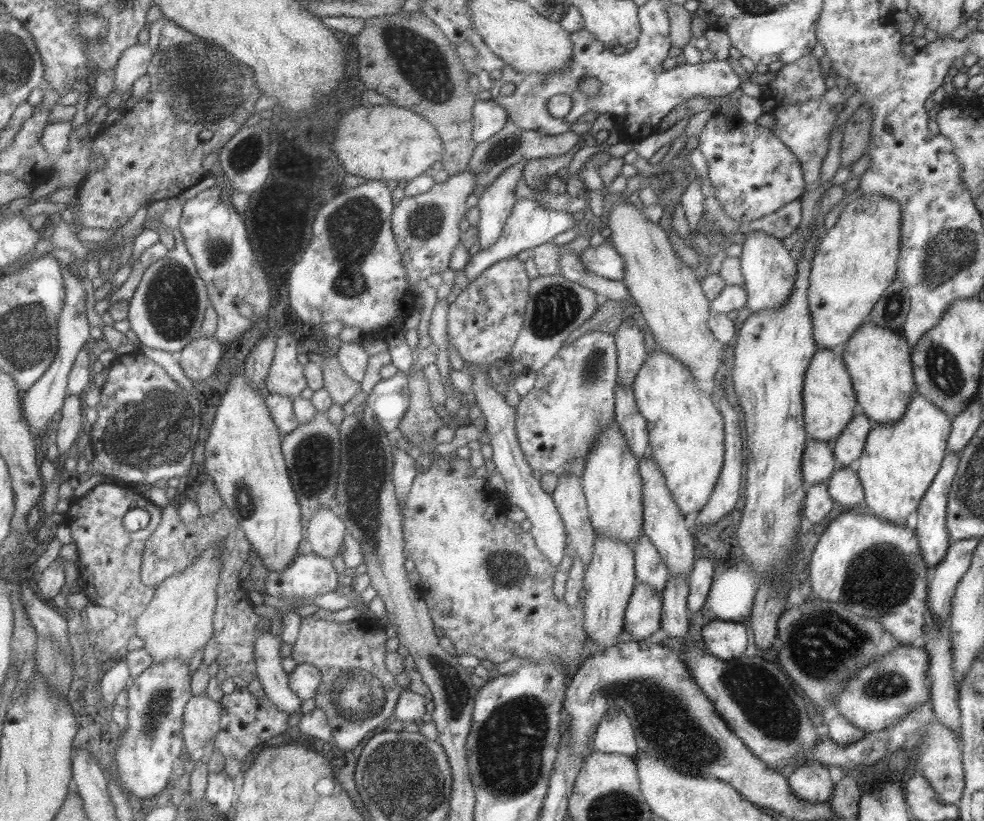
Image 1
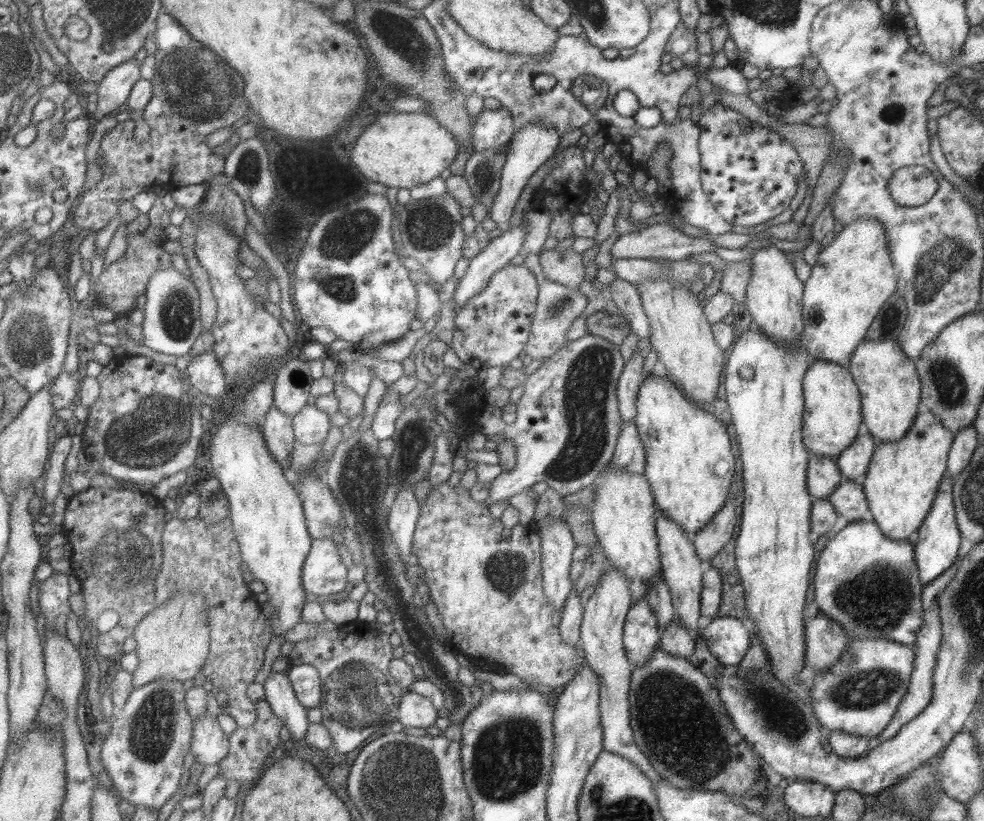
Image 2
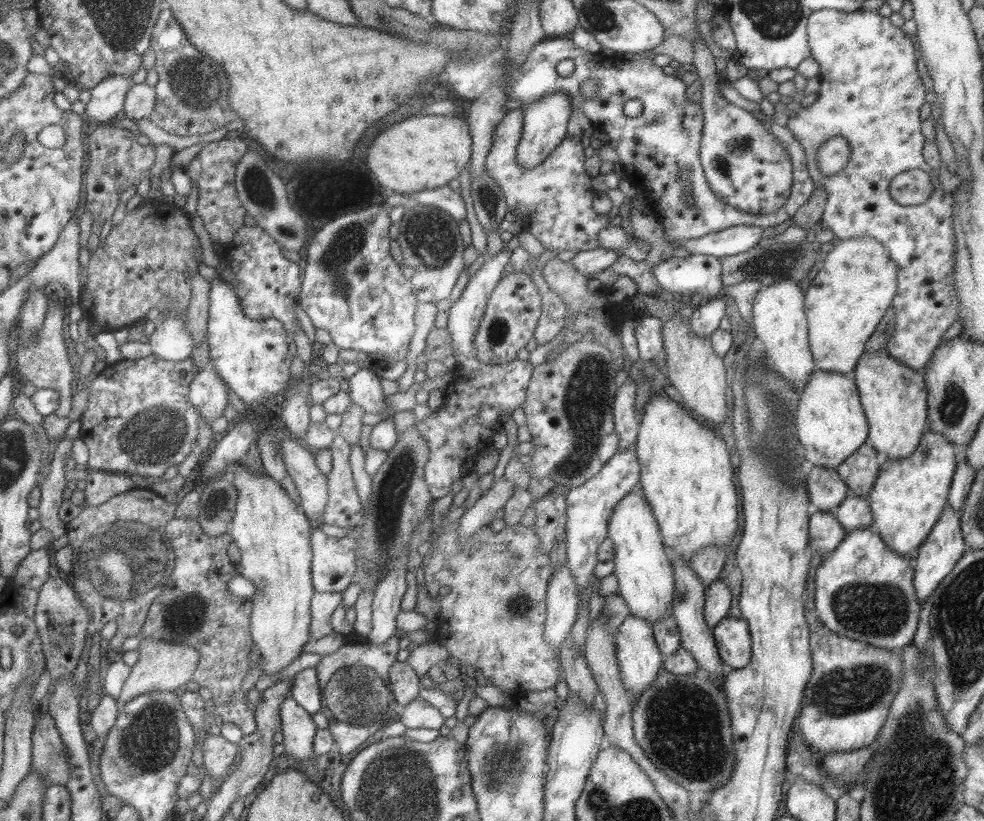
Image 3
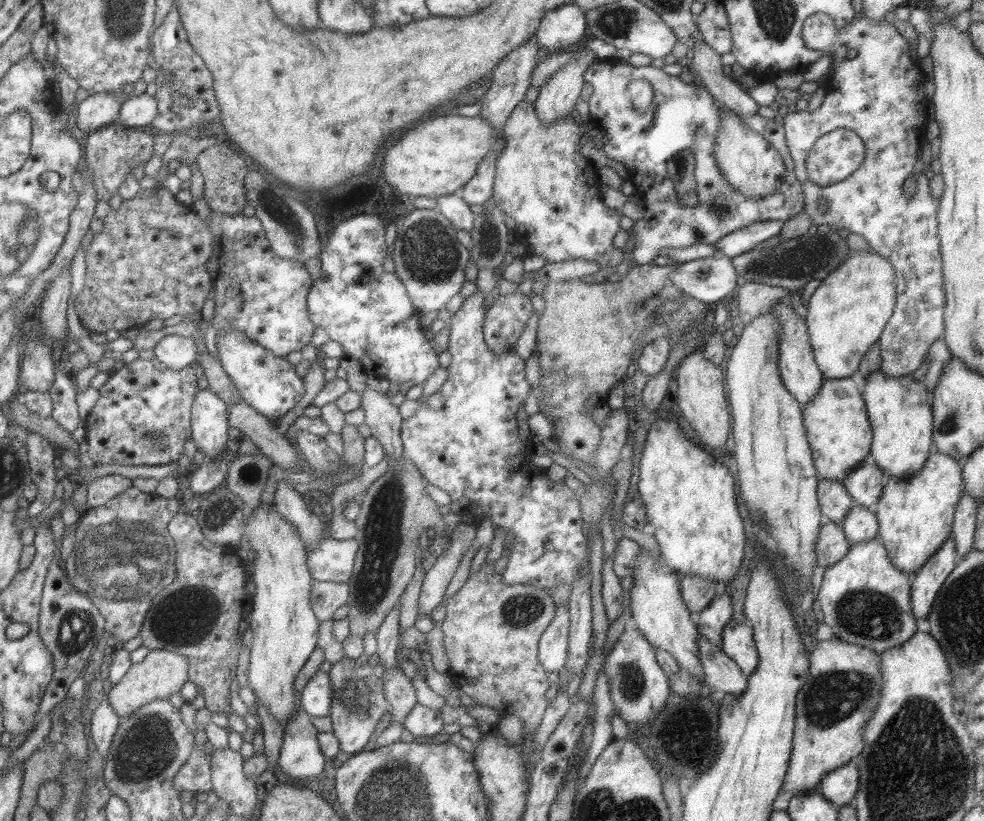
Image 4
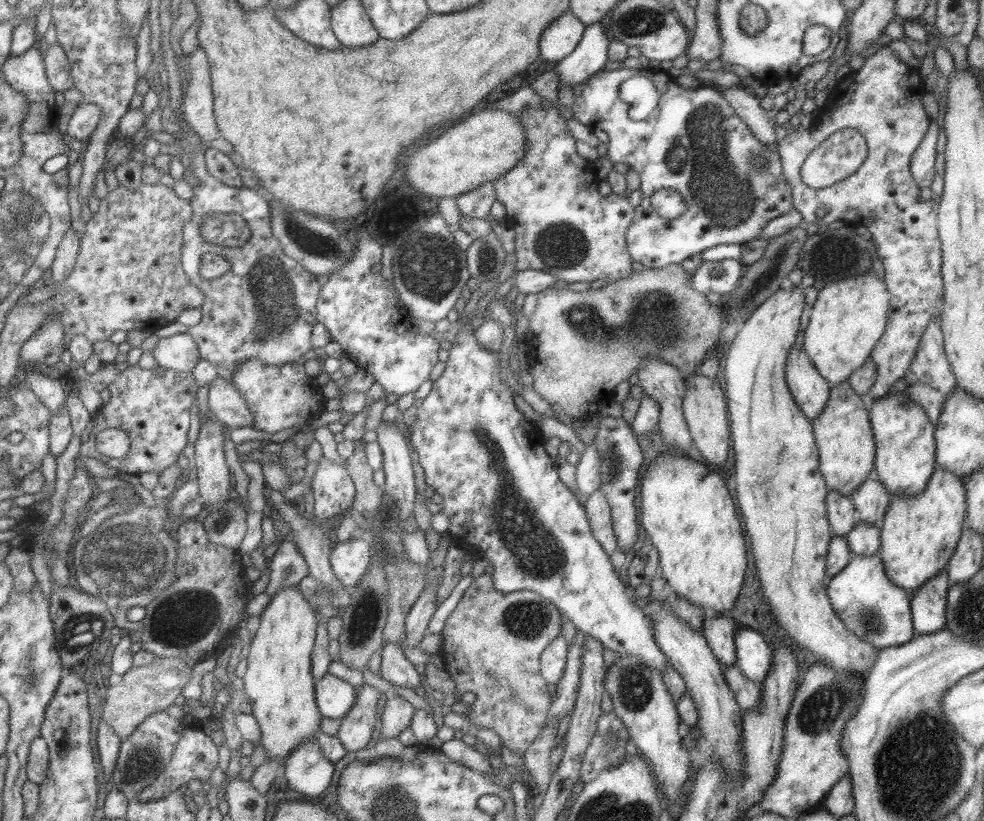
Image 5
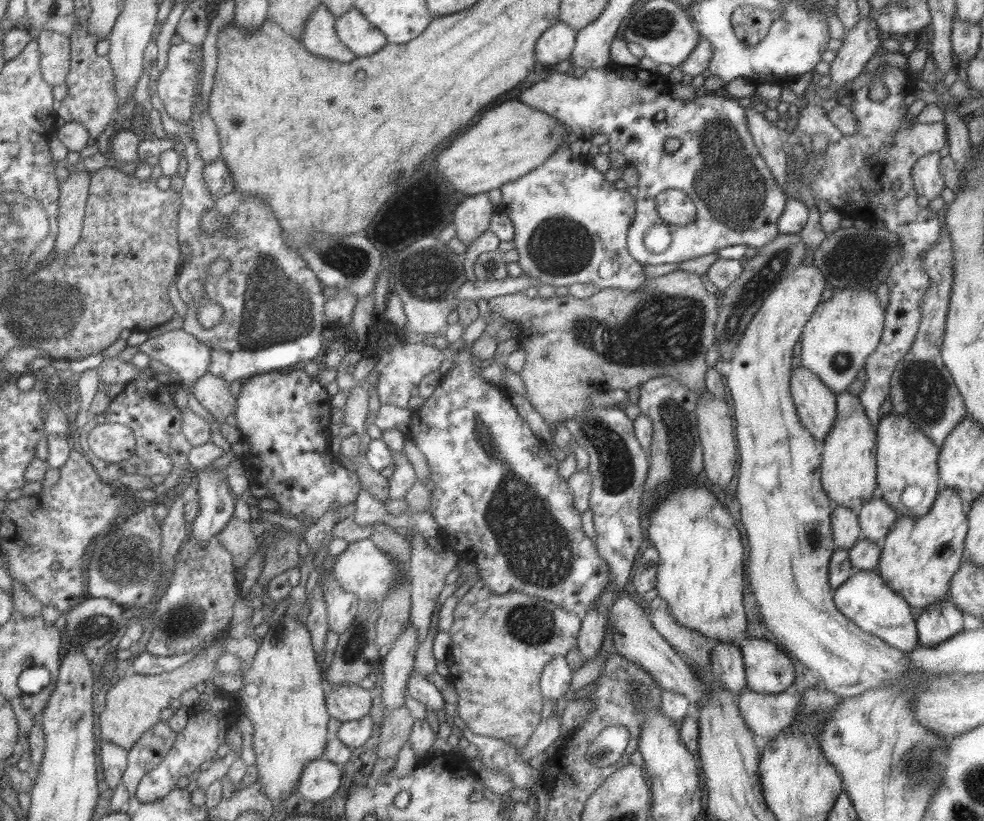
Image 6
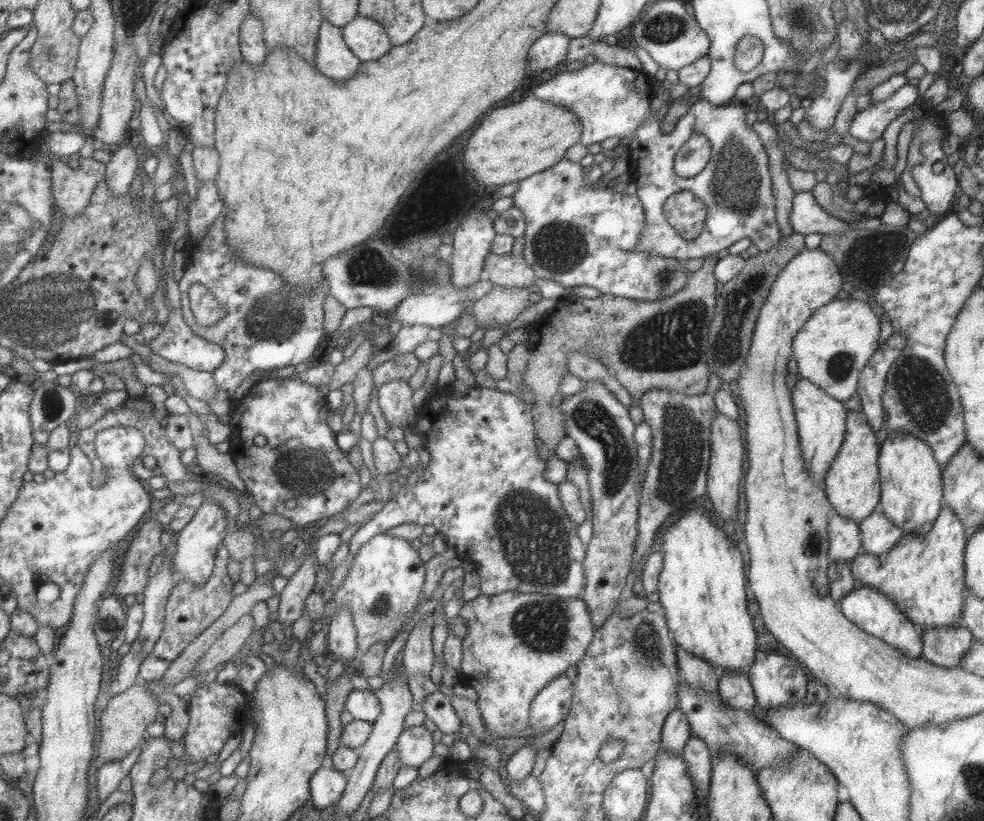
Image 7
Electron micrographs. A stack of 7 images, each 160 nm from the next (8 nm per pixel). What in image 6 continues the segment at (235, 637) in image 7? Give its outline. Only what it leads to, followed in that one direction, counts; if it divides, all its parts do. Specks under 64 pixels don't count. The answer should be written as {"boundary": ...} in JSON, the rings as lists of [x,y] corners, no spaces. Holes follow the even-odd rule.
{"boundary":[[[224,638],[218,639],[209,646],[206,655],[196,655],[185,664],[170,670],[160,672],[158,675],[137,674],[129,671],[126,676],[119,679],[107,692],[103,712],[99,715],[99,734],[101,740],[111,741],[128,751],[135,745],[143,732],[150,729],[159,721],[159,713],[164,708],[176,704],[179,696],[193,688],[200,681],[210,680],[214,677],[214,666],[217,658],[223,651]]]}

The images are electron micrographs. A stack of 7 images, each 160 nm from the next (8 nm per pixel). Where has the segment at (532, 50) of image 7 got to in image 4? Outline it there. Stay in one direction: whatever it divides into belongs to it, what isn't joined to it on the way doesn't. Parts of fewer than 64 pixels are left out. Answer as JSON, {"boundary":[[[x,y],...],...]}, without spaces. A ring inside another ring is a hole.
{"boundary":[[[573,2],[548,10],[534,32],[543,53],[577,46],[587,33],[584,12]]]}

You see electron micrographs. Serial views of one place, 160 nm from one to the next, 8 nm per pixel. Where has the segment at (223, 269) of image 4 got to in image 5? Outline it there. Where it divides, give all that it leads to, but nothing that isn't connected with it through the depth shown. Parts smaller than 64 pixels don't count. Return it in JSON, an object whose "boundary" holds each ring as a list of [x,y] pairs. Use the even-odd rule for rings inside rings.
{"boundary":[[[178,125],[184,130],[181,137],[191,145],[192,155],[190,157],[189,169],[193,171],[193,176],[197,178],[198,185],[192,188],[192,197],[188,200],[192,215],[190,221],[183,227],[182,239],[182,269],[185,271],[191,284],[197,287],[199,292],[203,292],[203,305],[199,308],[201,311],[201,320],[193,327],[187,328],[187,334],[197,345],[199,358],[208,361],[209,364],[221,366],[225,370],[234,371],[235,366],[241,362],[257,361],[263,366],[290,366],[294,365],[300,357],[311,347],[311,334],[313,326],[317,323],[315,315],[315,306],[320,292],[320,286],[315,279],[315,275],[307,272],[298,262],[289,258],[283,250],[280,249],[279,242],[271,234],[270,210],[266,195],[260,190],[247,189],[242,186],[235,188],[224,185],[216,178],[213,178],[205,168],[203,153],[205,147],[200,138],[185,125]],[[237,213],[246,222],[249,227],[250,235],[245,244],[241,247],[225,248],[205,242],[200,233],[200,228],[206,214],[227,214]],[[201,254],[213,254],[221,256],[229,263],[227,272],[220,277],[204,279],[199,274]]]}

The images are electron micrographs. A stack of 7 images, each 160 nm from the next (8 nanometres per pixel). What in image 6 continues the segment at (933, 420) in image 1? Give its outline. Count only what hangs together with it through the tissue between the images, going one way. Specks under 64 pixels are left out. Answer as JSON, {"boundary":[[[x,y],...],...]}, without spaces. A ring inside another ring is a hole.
{"boundary":[[[943,486],[925,514],[915,518],[898,516],[881,544],[863,537],[848,548],[848,559],[856,570],[877,569],[880,578],[918,612],[948,594],[951,576],[964,558],[967,505],[955,491]]]}

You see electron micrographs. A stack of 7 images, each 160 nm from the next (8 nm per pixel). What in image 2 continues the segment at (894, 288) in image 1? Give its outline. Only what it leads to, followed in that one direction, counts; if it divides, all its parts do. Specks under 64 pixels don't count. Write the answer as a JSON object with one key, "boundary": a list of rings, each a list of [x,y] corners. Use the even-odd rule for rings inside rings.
{"boundary":[[[893,292],[879,308],[866,334],[867,340],[896,340],[907,317],[907,308],[899,292]]]}

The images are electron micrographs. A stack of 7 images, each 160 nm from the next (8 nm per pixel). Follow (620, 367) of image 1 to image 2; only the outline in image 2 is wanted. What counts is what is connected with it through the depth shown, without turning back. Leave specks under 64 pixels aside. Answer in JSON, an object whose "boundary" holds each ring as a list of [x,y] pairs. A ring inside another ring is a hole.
{"boundary":[[[637,350],[625,362],[616,384],[618,409],[623,421],[633,421],[636,415],[636,394],[641,384],[641,369],[644,358]]]}

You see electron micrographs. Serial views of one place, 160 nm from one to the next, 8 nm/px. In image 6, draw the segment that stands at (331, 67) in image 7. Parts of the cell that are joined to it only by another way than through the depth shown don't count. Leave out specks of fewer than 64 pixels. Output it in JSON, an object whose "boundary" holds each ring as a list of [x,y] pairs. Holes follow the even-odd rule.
{"boundary":[[[319,3],[302,26],[299,41],[312,55],[346,63],[355,54],[337,38],[334,19],[327,7]]]}

